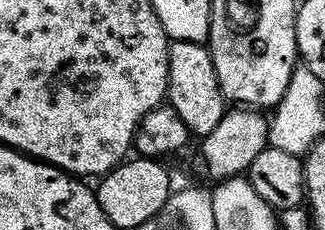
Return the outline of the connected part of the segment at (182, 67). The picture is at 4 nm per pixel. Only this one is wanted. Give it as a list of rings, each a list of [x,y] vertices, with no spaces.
[[[173,40],[168,46],[168,95],[166,102],[186,122],[193,137],[203,138],[222,122],[226,101],[218,86],[218,74],[214,74],[214,62],[204,44],[189,40]]]

